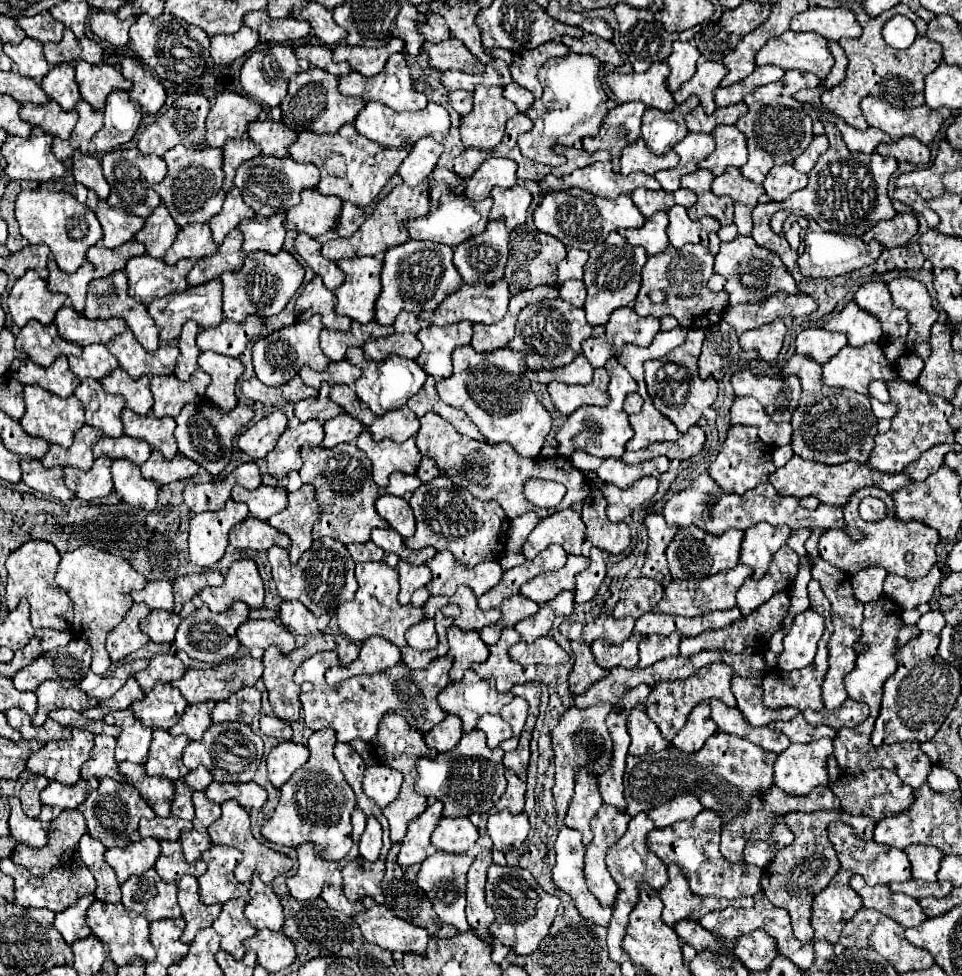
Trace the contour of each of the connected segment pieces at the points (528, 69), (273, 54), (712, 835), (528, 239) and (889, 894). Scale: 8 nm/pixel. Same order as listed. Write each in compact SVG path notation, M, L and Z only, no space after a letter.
M549 41L543 43L535 49L525 49L515 53L513 63L509 67L511 77L515 83L519 83L521 87L529 89L535 97L541 97L541 85L537 83L537 71L539 67L551 59L551 57L565 57L569 53L569 47L563 45L561 41Z
M277 43L277 45L271 45L267 49L255 51L245 61L245 65L241 69L241 85L251 95L253 101L257 101L261 105L267 105L267 107L277 107L283 101L283 97L287 95L287 85L289 85L291 75L297 75L297 73L305 71L307 67L309 67L309 63L297 59L289 45Z
M703 809L695 819L669 825L665 829L653 829L647 837L647 847L653 851L665 865L679 865L681 873L691 885L691 891L701 897L723 897L737 899L743 895L755 895L761 891L761 873L763 869L751 863L729 863L719 851L719 833L721 817L709 809Z
M521 225L519 229L511 231L511 241L509 241L509 259L507 259L507 269L505 269L505 281L509 283L511 295L531 289L537 285L555 285L557 283L557 263L565 257L565 245L551 237L541 233L539 229L531 225Z
M853 875L849 883L851 883L853 891L861 897L863 907L881 911L883 915L891 917L893 921L897 921L903 927L917 927L927 919L917 903L917 899L913 899L913 897L907 897L903 893L893 893L887 885L871 887L859 875Z

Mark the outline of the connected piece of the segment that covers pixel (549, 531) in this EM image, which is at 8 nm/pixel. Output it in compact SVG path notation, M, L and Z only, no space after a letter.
M563 509L537 523L527 543L523 545L525 559L535 559L537 553L551 543L561 545L569 555L581 555L581 543L585 541L585 527L577 511Z

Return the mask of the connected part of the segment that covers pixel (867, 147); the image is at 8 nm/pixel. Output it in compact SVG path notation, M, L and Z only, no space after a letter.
M823 111L823 115L825 115L825 113L827 113L827 119L837 125L837 129L839 129L841 135L843 135L843 141L845 141L847 149L853 151L853 153L873 153L879 143L891 143L891 141L893 141L893 139L891 139L887 133L883 133L881 129L873 129L873 127L869 127L867 131L851 129L851 127L845 125L845 121L839 121L839 119L835 117L835 113Z

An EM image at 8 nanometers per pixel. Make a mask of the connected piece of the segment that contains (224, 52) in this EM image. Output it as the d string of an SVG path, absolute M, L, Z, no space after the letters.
M243 25L237 33L211 37L211 57L217 65L229 65L237 57L243 57L259 43L259 33Z

